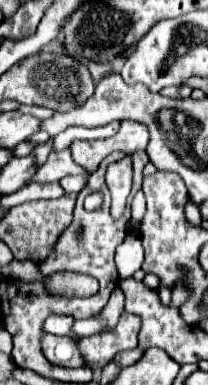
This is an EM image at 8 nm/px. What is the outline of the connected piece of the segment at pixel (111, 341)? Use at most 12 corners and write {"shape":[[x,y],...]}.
{"shape":[[123,313],[113,331],[77,345],[91,369],[137,347],[141,319]]}

